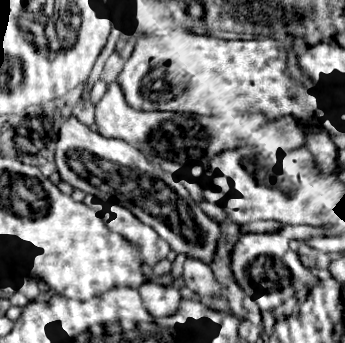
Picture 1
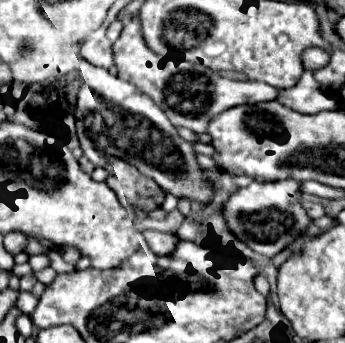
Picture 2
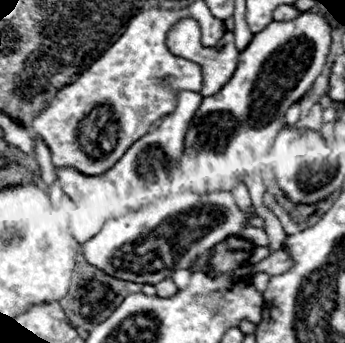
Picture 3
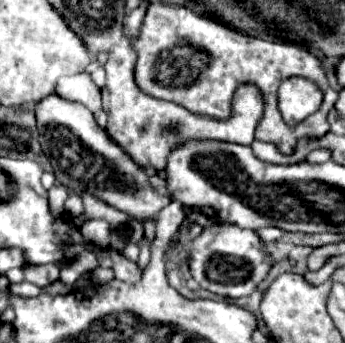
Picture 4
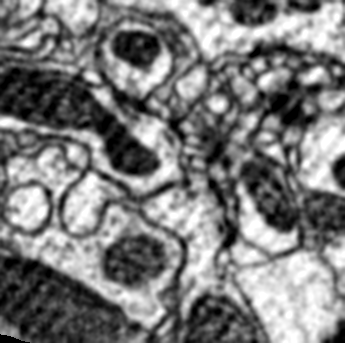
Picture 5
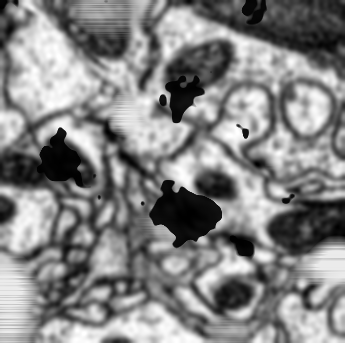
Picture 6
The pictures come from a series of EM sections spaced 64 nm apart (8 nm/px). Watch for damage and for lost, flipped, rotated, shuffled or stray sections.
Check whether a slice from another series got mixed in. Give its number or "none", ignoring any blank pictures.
none

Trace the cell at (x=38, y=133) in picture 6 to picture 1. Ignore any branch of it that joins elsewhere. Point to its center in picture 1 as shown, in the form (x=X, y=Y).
(x=108, y=168)

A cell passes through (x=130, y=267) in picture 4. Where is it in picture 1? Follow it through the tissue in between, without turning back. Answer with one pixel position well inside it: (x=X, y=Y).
(x=163, y=302)

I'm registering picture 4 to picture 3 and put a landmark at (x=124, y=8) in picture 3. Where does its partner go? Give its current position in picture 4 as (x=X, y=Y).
(x=294, y=33)

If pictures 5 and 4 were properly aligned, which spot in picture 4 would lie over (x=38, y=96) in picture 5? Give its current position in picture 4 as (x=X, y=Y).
(x=311, y=206)

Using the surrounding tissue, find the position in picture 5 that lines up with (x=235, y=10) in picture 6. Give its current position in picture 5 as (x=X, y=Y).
(x=88, y=312)

